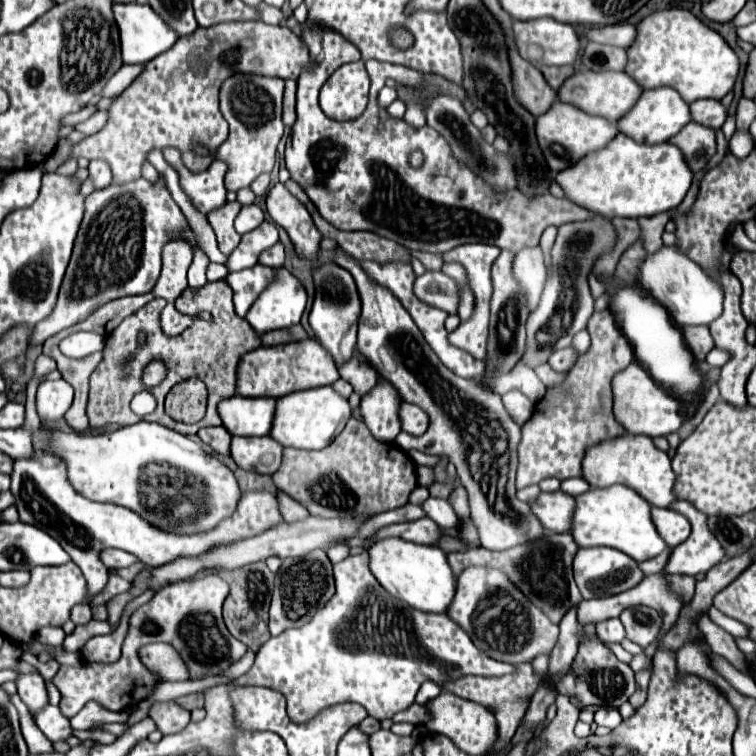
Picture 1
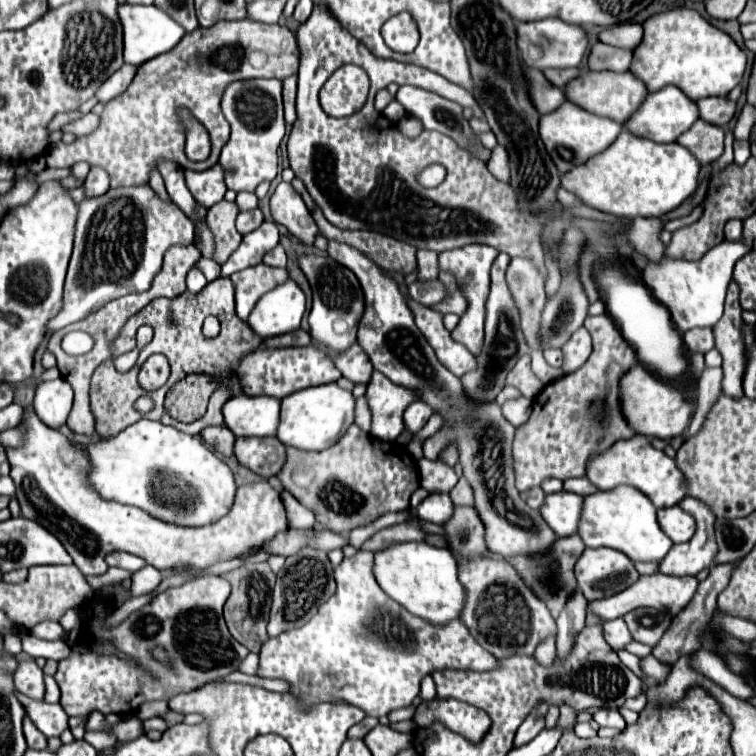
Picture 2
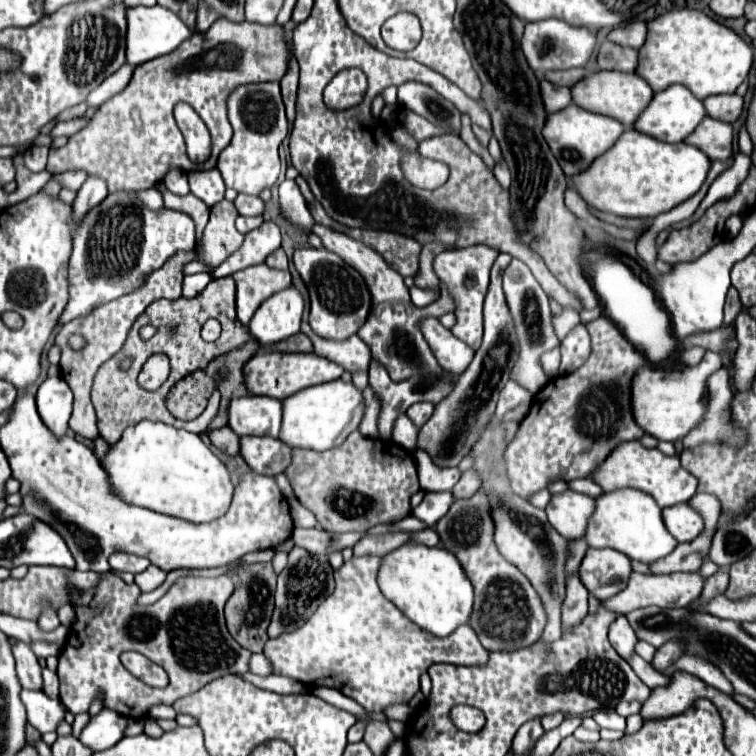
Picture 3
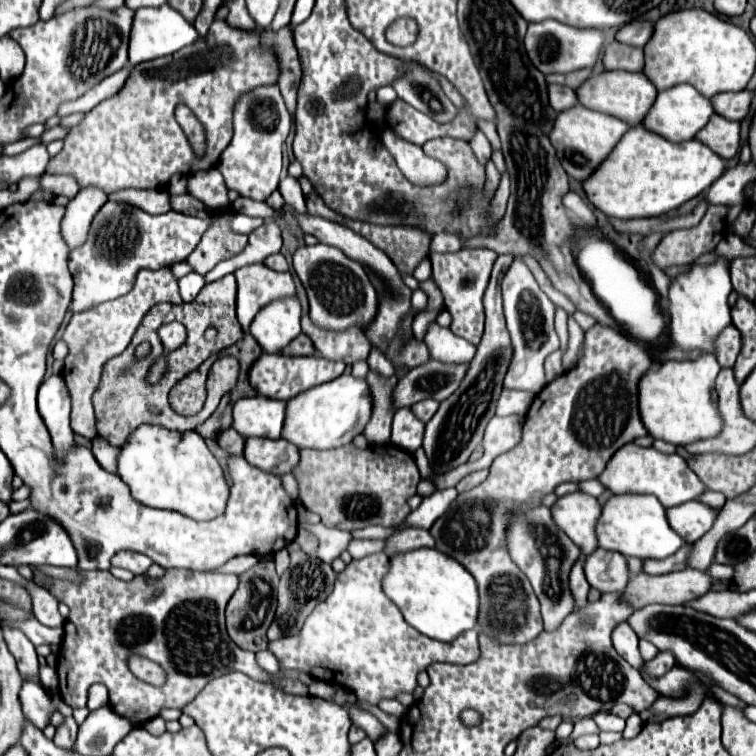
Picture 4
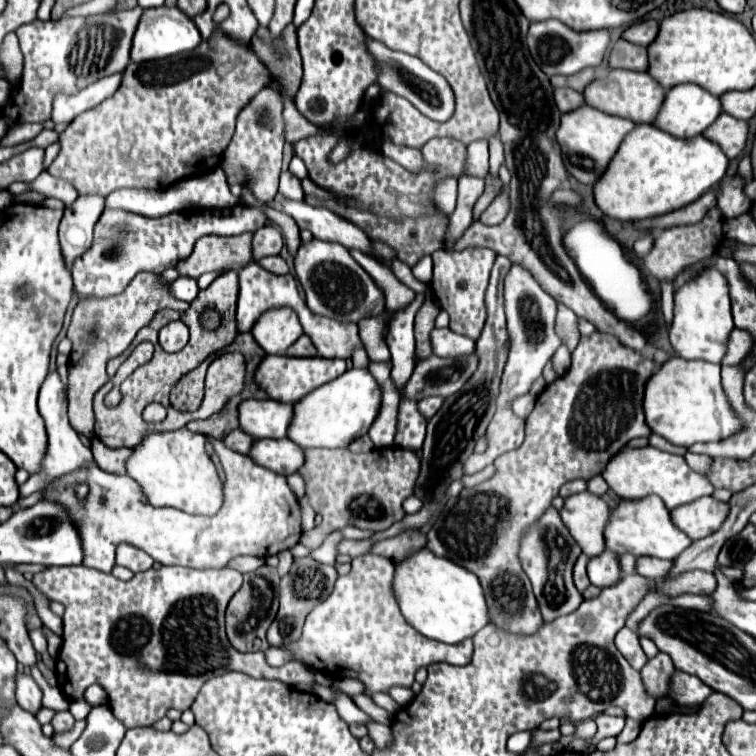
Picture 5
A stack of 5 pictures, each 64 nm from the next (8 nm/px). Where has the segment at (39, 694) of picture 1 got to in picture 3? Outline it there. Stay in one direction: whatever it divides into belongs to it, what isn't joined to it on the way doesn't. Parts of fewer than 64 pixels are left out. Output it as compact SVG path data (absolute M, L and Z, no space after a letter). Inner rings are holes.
M18 642L12 648L12 652L16 658L16 676L18 676L20 686L30 688L30 690L42 690L42 668L34 652L28 648L28 644Z

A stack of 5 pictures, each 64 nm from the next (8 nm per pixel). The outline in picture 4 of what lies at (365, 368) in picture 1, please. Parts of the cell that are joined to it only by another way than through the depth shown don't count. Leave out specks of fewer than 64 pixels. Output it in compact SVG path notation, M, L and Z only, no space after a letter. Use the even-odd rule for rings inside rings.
M302 314L302 332L312 340L316 352L326 360L340 360L348 366L366 360L370 354L370 342L362 330L348 328L344 332L328 332L312 324L308 314ZM360 332L360 334L358 334Z

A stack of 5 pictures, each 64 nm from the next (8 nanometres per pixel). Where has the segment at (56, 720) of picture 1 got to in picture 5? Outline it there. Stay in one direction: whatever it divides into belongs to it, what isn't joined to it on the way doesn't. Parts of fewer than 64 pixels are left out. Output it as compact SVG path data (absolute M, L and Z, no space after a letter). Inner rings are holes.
M18 672L16 676L16 700L26 712L32 712L34 716L42 710L42 690L28 672Z

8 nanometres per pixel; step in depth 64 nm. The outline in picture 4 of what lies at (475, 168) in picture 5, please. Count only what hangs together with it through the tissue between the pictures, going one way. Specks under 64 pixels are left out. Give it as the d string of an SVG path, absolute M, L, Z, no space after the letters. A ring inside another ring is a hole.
M480 130L474 134L474 138L472 138L470 146L472 146L472 150L474 150L474 154L476 154L478 162L480 162L480 164L486 164L486 160L490 158L490 152L492 152L492 148L490 148L490 142L488 142L488 138L486 138L486 136L484 136Z

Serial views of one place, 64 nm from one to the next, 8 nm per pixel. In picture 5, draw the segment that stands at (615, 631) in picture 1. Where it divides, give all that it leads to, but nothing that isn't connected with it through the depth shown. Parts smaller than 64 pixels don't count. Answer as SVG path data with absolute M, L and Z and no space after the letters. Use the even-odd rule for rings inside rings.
M622 628L618 634L616 634L616 638L614 638L614 644L616 644L616 648L620 650L620 654L636 668L636 670L640 670L644 664L646 664L646 654L642 652L642 648L640 648L640 642L638 642L638 634L634 632L634 630L630 630L630 628Z

